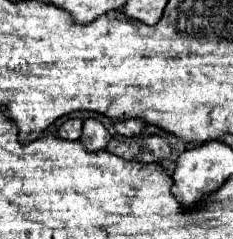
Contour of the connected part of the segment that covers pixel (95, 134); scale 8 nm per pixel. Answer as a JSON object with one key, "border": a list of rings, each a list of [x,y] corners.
{"border":[[[90,117],[90,119],[84,121],[84,129],[82,129],[80,141],[86,145],[86,149],[98,151],[98,149],[104,149],[106,147],[106,143],[110,141],[110,135],[108,135],[108,131],[102,125],[100,119]]]}

